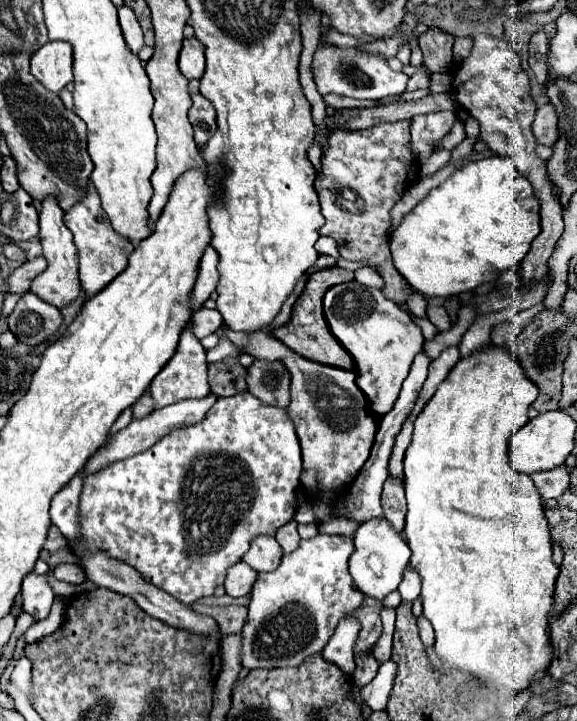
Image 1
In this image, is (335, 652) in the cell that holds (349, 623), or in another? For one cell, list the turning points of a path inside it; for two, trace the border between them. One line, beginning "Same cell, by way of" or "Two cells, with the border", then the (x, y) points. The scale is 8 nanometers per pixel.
Same cell, by way of (330, 650)

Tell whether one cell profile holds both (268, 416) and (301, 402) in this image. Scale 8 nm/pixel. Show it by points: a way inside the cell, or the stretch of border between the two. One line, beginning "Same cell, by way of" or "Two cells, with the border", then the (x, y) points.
Two cells, with the border (287, 408), (290, 418), (295, 424), (296, 434), (301, 446), (303, 468), (299, 477), (300, 489)

